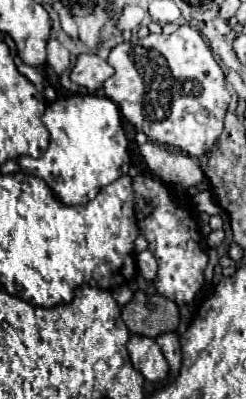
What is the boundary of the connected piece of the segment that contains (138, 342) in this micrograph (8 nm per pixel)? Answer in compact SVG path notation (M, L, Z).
M131 336L127 348L129 348L133 368L139 370L145 376L145 380L163 382L167 378L167 372L169 372L167 360L163 358L161 348L153 338Z

